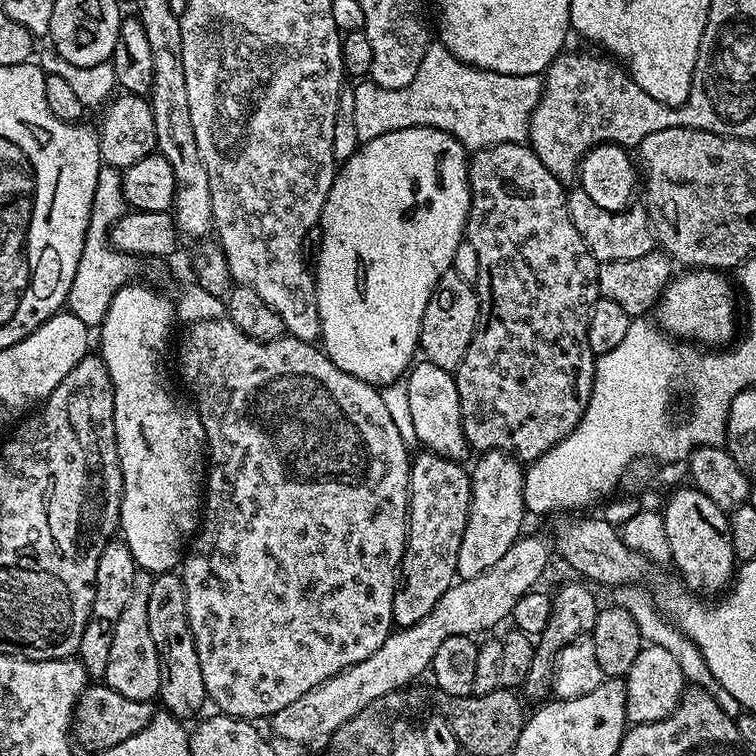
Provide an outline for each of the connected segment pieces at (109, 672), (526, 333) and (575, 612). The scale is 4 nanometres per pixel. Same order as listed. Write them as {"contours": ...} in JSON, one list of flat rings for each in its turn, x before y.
{"contours":[[[137,571,136,585,130,602,126,602,126,610,122,610,118,626,114,626,110,662,106,665,106,674,102,678,103,683,118,694,122,694,122,698,141,702,155,701,160,695,160,659,154,646,154,638,150,638,150,622,146,622,146,602,153,579,153,573]],[[523,143,500,144,473,151,468,162,468,185,472,201,468,211,466,243,474,246,478,254,478,278,474,287,476,297,480,300,480,317,476,320,476,332,472,335,464,360,454,369,458,398,461,400,461,426,473,453,506,452,521,462,531,462,546,454,556,443,562,442,579,425,590,400,596,361,593,352,588,349,588,319,592,306,598,299,598,261,588,253,588,247,582,242,582,236,578,234,570,218,565,185,554,174,550,174,546,166,542,166,539,158,532,153,531,147]],[[576,583,580,584,564,584,557,592,551,593,550,622,538,637,534,662,530,662,530,674,526,674,526,682,522,689,523,695,525,697,528,695,530,699,536,700,535,702,543,701,549,695,552,687,552,665,556,663,556,655,561,648,591,634,594,630,594,622,600,613,601,605,596,604,596,596,591,592,593,589,587,583]]]}

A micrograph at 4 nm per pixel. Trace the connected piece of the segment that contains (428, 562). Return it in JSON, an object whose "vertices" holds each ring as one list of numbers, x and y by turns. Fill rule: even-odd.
{"vertices":[[427,450,417,451,410,463,408,537,392,607,396,628,409,628,422,622,422,618,434,610,434,602,457,583,458,550,462,550,462,534,466,530,472,497,472,477,463,463]]}

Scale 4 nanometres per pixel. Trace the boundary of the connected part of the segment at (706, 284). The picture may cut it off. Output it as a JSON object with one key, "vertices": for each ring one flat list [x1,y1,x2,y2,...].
{"vertices":[[697,268,683,274,685,276,677,275,669,280,660,295,654,309,655,323,681,342,695,342,700,346,727,345,738,332,736,304,732,301,732,288,724,277,727,275,711,268]]}

